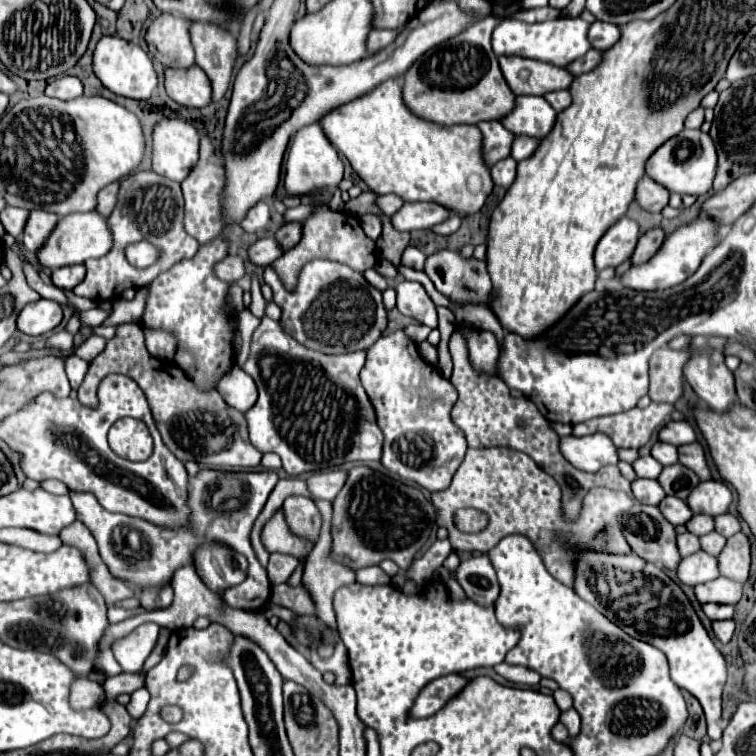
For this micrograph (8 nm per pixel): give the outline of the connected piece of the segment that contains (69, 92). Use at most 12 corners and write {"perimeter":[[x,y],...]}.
{"perimeter":[[56,77],[48,97],[70,101],[82,95],[82,81]]}

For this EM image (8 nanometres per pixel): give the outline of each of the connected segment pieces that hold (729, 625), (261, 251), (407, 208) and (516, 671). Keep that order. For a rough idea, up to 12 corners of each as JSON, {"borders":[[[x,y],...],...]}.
{"borders":[[[714,621],[712,629],[722,643],[728,643],[734,635],[736,623]],[[262,237],[250,249],[250,261],[270,265],[284,253],[276,237]],[[404,203],[398,231],[430,229],[452,215],[438,203]],[[502,662],[494,670],[518,685],[538,685],[536,671]]]}

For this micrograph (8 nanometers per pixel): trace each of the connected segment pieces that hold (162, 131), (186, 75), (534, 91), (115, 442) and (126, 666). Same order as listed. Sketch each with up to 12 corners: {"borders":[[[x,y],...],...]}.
{"borders":[[[190,123],[154,127],[152,169],[182,183],[198,163]],[[198,65],[166,69],[166,93],[184,107],[212,103],[210,79]],[[498,57],[514,95],[568,89],[574,75],[552,63]],[[134,417],[110,427],[110,448],[130,461],[153,451],[148,427]],[[148,622],[112,643],[124,672],[138,673],[160,626]]]}

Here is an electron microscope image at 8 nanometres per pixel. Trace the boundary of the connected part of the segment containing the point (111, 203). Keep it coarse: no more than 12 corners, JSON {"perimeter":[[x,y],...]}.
{"perimeter":[[120,181],[104,187],[98,195],[96,211],[110,215],[118,203]]}

